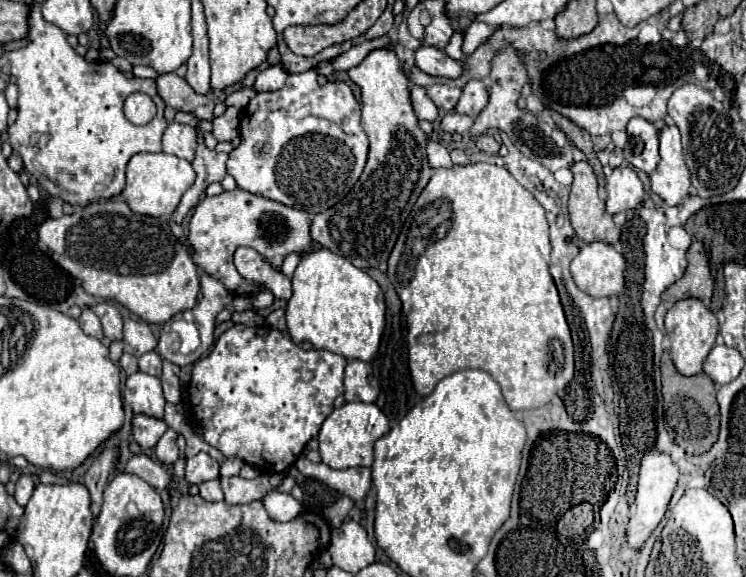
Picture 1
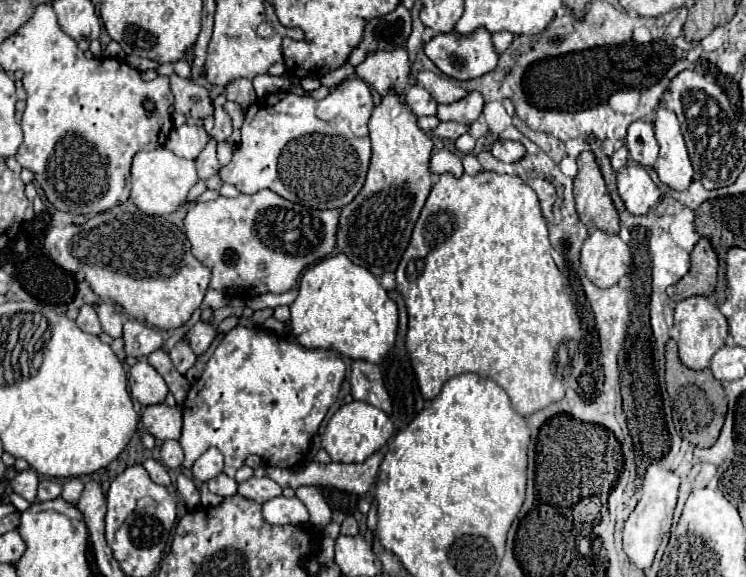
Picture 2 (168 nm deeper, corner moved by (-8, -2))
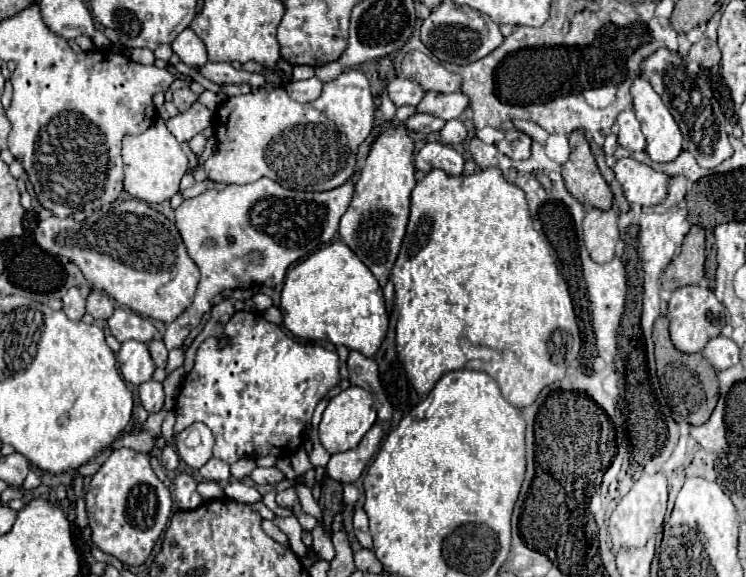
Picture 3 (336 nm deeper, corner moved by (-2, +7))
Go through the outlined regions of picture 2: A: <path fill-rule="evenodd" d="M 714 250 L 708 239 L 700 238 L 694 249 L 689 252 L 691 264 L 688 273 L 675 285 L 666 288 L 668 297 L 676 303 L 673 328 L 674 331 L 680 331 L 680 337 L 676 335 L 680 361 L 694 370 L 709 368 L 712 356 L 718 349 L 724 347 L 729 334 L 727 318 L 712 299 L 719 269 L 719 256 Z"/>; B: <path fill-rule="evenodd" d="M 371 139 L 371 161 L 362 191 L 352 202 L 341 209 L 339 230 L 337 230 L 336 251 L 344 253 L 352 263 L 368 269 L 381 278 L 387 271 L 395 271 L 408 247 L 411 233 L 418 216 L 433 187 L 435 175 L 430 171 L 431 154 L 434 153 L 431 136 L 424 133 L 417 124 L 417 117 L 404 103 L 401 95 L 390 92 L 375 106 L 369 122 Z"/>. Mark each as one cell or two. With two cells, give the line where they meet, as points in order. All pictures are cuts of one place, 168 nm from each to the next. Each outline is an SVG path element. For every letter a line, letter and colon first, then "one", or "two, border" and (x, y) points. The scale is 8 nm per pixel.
A: two, border (711, 298), (703, 295), (692, 295), (683, 298), (676, 304)
B: one

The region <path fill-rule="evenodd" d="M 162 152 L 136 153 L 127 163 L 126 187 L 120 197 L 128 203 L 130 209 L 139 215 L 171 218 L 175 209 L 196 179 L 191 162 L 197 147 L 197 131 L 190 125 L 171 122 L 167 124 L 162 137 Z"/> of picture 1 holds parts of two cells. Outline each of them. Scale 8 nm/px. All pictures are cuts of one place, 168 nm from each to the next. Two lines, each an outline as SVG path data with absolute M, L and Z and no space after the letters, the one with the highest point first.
M171 122L162 137L162 152L192 162L197 147L197 131L190 125Z
M136 153L127 163L126 187L120 197L128 203L130 209L139 215L171 218L175 209L196 179L192 164L167 153Z

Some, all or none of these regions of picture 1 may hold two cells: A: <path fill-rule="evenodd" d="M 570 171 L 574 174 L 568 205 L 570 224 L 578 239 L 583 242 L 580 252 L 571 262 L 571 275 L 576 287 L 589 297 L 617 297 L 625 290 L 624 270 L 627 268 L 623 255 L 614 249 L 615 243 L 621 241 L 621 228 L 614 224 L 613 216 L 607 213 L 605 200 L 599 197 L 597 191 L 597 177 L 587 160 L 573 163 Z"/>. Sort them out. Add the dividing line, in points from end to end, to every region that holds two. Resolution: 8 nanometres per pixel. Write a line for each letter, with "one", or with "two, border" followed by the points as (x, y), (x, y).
A: two, border (583, 244), (598, 239), (601, 242), (613, 245)

